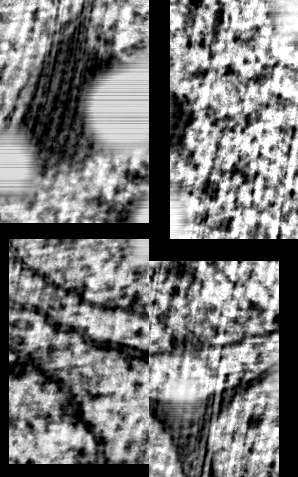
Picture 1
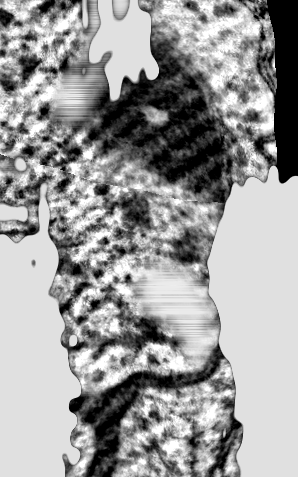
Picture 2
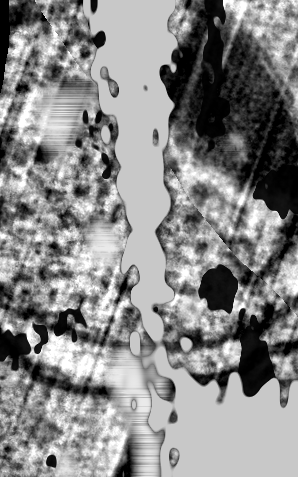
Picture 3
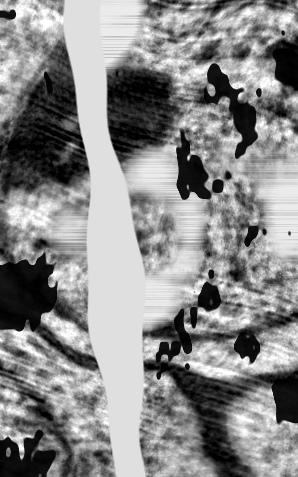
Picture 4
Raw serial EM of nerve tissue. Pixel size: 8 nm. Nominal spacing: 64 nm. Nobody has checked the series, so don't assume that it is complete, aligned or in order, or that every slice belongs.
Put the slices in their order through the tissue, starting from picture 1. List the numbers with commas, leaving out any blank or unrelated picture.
1, 2, 4, 3

